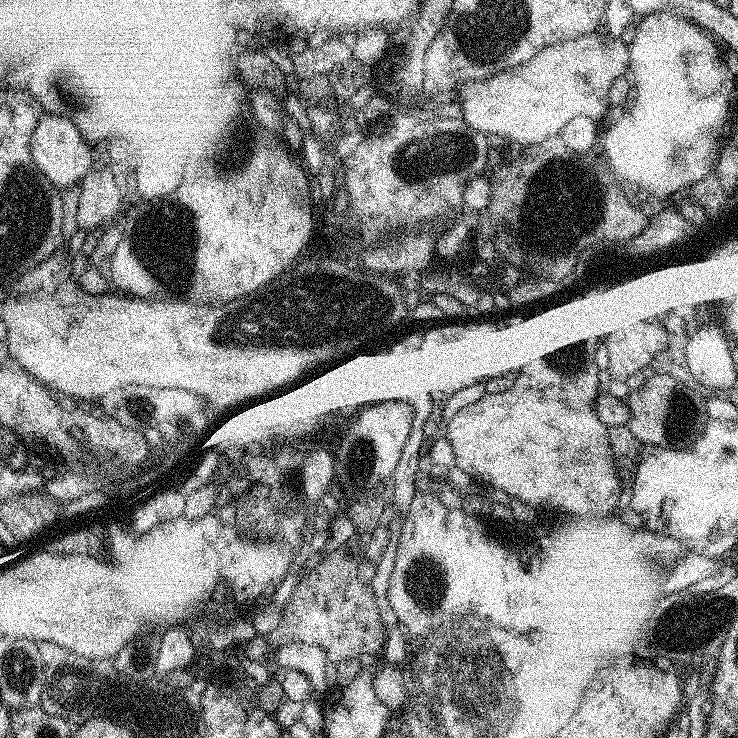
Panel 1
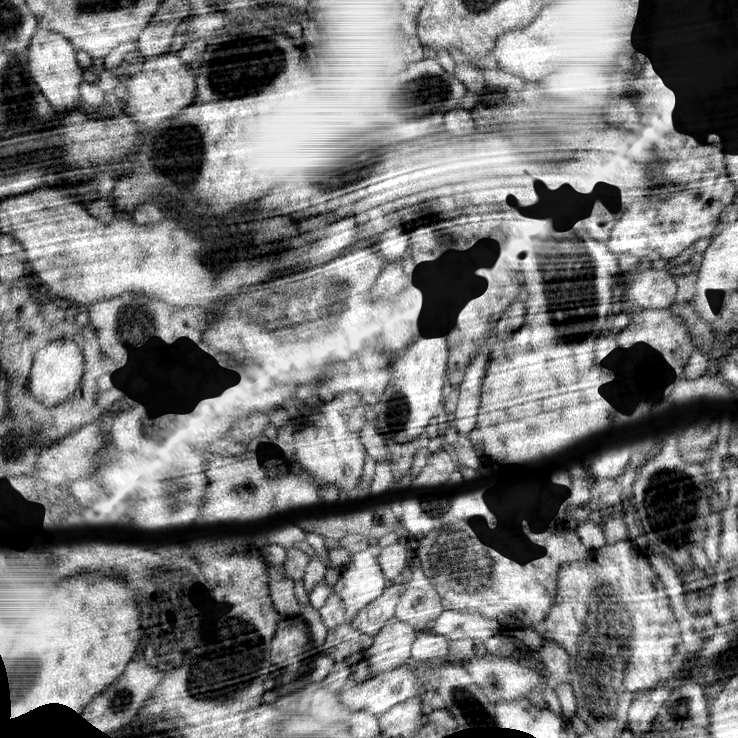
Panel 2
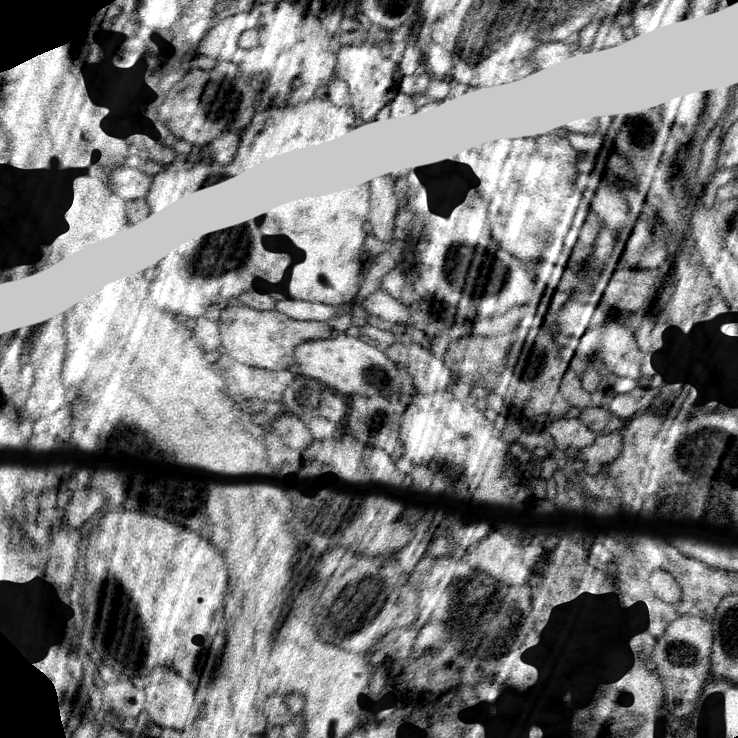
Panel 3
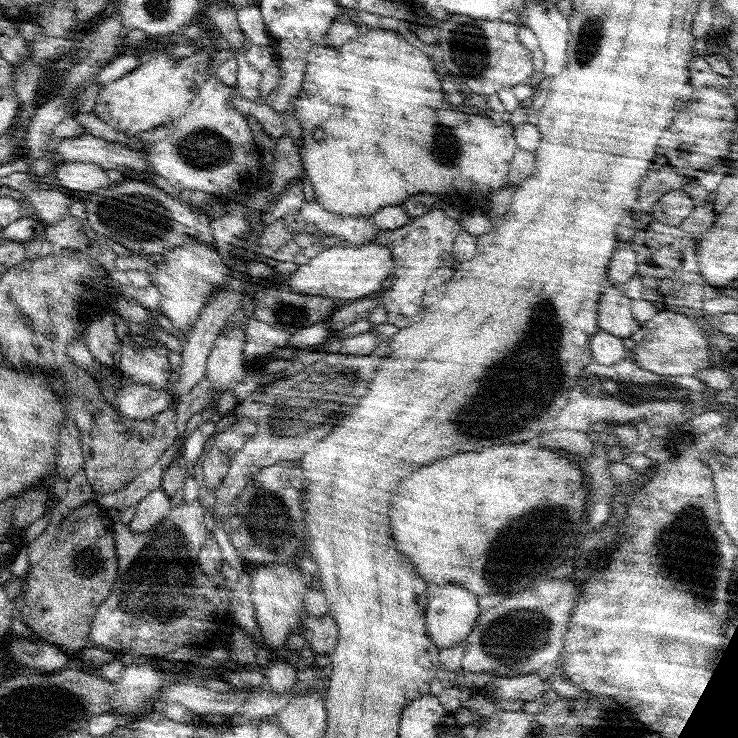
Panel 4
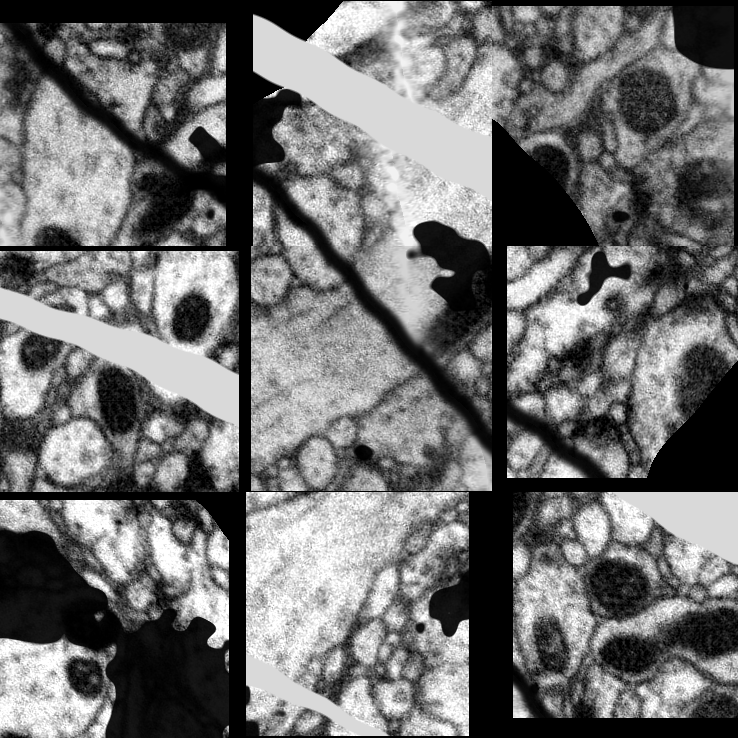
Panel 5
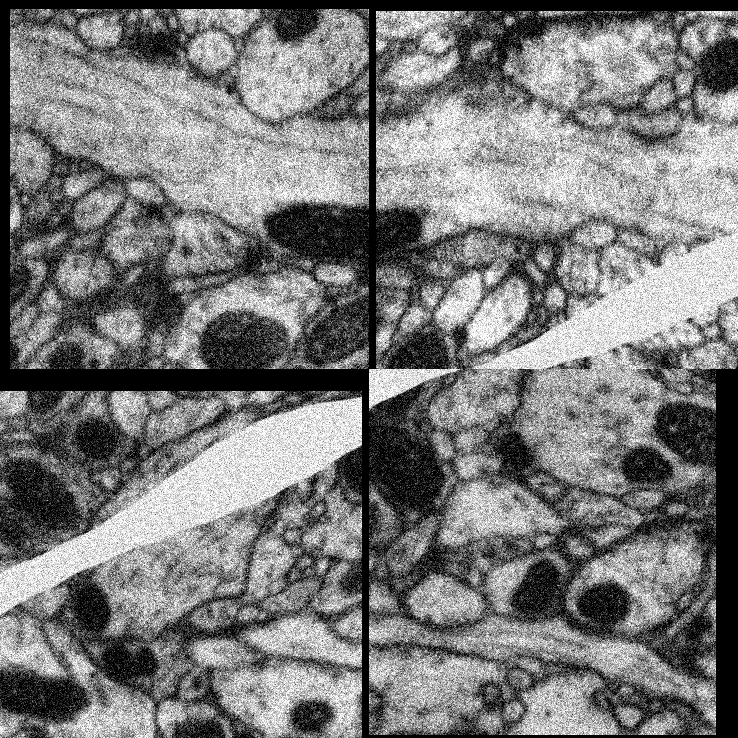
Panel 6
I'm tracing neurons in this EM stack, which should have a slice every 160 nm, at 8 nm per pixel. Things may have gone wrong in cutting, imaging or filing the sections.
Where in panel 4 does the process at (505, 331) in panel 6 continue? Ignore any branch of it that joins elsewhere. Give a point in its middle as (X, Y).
(353, 274)

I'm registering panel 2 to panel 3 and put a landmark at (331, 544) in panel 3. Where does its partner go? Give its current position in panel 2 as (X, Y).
(221, 300)

